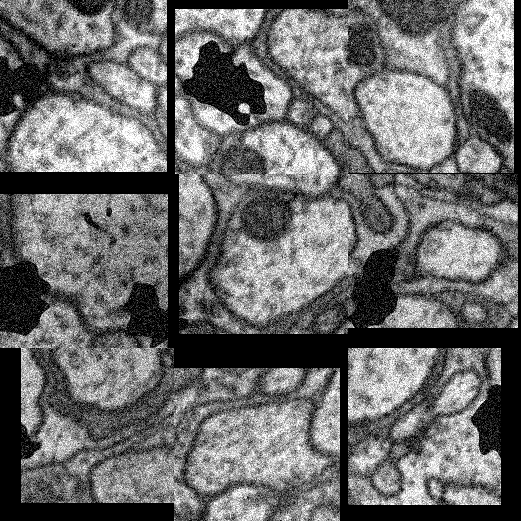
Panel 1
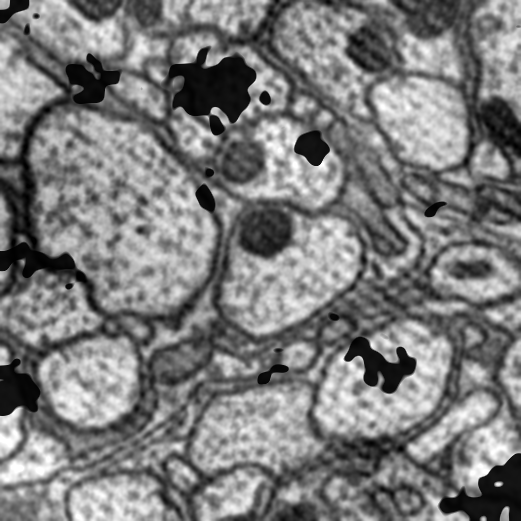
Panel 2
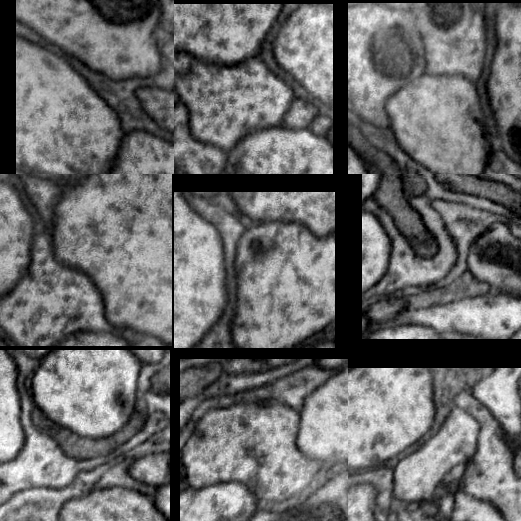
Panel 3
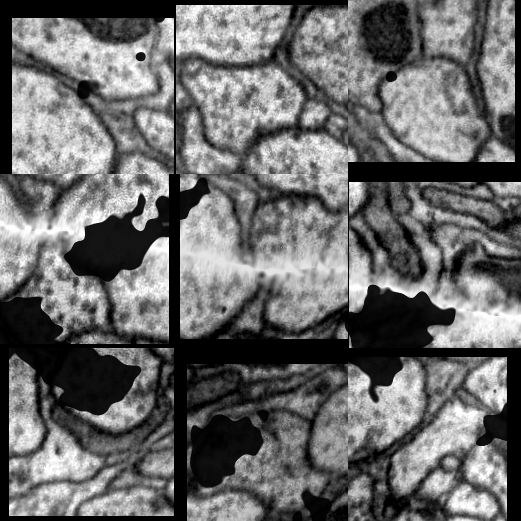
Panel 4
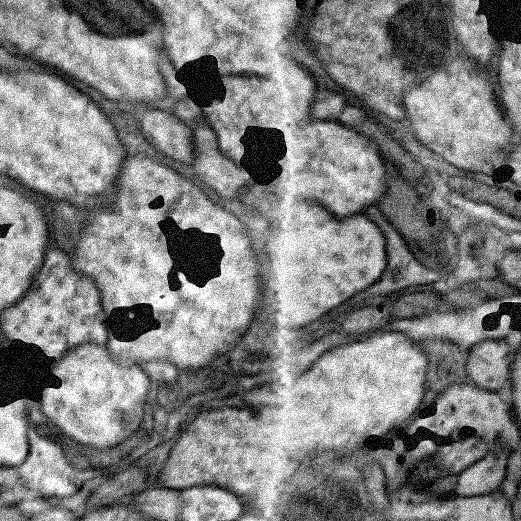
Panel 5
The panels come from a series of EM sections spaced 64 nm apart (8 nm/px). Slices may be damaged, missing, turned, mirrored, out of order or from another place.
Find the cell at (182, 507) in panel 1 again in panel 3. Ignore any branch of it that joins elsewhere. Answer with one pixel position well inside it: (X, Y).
(157, 469)

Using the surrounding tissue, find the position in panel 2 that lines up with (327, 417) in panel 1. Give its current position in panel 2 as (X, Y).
(335, 397)

